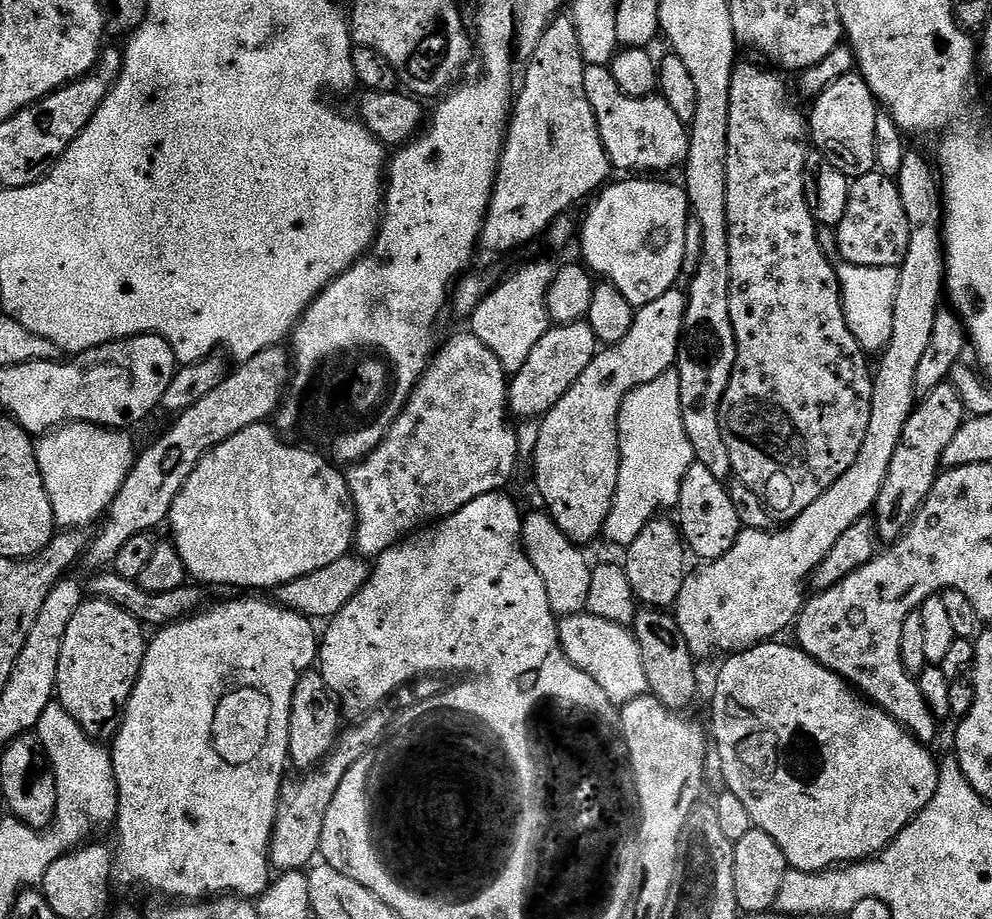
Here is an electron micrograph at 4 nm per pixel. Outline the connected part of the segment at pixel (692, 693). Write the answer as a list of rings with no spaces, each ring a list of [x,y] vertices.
[[[641,607],[636,613],[634,635],[646,670],[648,692],[657,696],[673,712],[683,713],[696,696],[696,664],[690,646],[678,626],[675,615],[663,608]]]

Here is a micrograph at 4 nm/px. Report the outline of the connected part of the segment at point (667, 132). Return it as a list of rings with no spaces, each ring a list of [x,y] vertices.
[[[589,64],[584,70],[584,86],[586,98],[590,102],[590,110],[594,110],[594,118],[598,122],[598,130],[602,138],[602,146],[608,155],[613,169],[620,174],[664,174],[671,168],[679,169],[688,158],[688,128],[685,121],[670,110],[664,97],[659,94],[634,98],[622,94],[618,90],[618,82],[614,82],[611,71],[602,64]]]

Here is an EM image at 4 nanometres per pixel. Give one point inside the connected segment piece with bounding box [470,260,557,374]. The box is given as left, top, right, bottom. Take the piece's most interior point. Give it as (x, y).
(511, 320)

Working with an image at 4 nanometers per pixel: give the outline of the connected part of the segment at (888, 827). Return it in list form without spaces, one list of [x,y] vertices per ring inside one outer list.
[[[761,642],[755,648],[745,648],[743,652],[729,655],[725,659],[728,661],[721,666],[720,673],[716,676],[710,736],[714,747],[722,754],[724,787],[727,791],[738,794],[738,798],[746,805],[752,819],[752,827],[762,829],[766,834],[770,834],[770,838],[774,838],[774,842],[778,842],[782,854],[786,854],[789,869],[797,872],[824,872],[828,868],[870,860],[878,856],[890,842],[894,842],[894,838],[902,834],[905,826],[928,805],[930,798],[934,798],[940,781],[940,764],[932,757],[933,749],[929,745],[921,744],[893,716],[865,699],[843,677],[818,663],[798,646],[776,643],[780,642]]]

